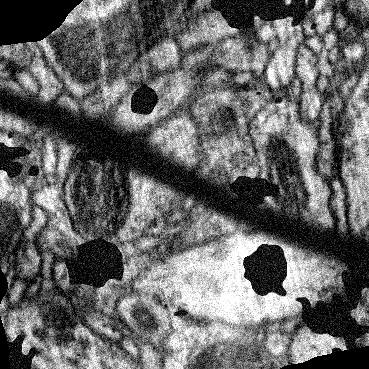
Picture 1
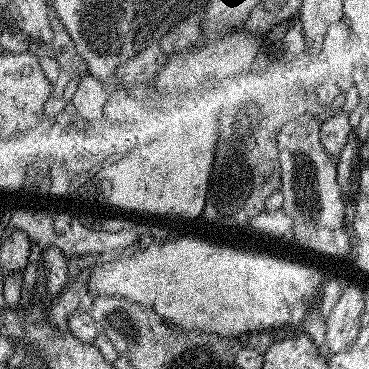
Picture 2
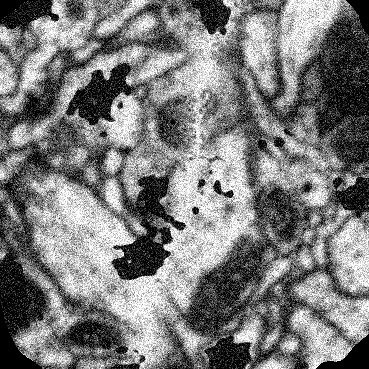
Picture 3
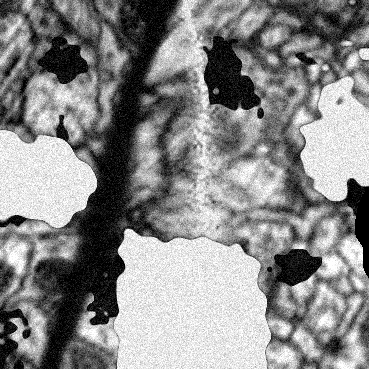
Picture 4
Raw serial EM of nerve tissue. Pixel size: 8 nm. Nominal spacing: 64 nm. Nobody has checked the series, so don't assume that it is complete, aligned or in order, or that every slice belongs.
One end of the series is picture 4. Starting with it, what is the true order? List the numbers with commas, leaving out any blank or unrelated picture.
4, 3, 2, 1

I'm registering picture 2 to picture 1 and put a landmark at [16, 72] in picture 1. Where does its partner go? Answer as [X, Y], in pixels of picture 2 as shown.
[36, 48]

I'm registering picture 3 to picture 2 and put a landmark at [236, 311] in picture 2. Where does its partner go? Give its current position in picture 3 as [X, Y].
[47, 236]

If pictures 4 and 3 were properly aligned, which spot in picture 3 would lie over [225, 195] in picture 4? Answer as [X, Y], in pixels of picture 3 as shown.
[122, 140]

